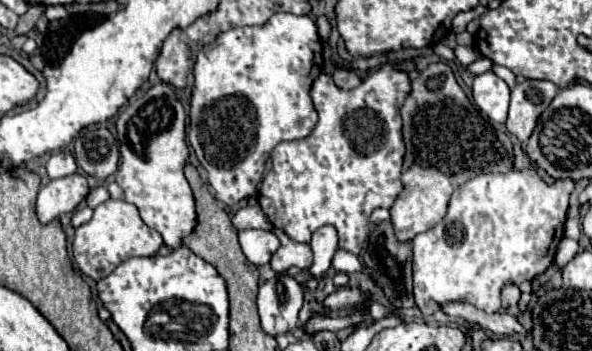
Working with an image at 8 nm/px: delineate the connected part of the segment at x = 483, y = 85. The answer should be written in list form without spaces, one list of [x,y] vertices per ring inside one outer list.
[[[484,72],[474,78],[472,96],[478,109],[491,122],[504,122],[508,114],[510,88],[494,72]]]

